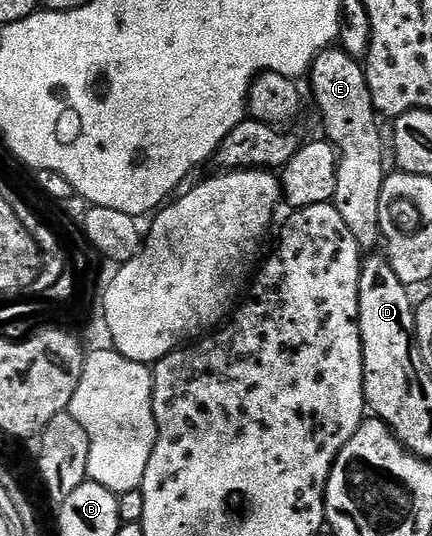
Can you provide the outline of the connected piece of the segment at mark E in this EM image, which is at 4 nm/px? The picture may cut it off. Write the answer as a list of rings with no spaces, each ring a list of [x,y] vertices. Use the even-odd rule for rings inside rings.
[[[331,47],[326,49],[320,55],[316,55],[316,59],[310,65],[310,72],[308,74],[308,82],[310,81],[310,89],[314,92],[314,101],[318,104],[318,113],[322,116],[322,125],[326,128],[324,133],[325,140],[329,141],[338,151],[338,171],[336,173],[336,195],[332,204],[336,207],[336,211],[340,211],[340,216],[344,218],[344,224],[347,225],[348,231],[352,231],[352,235],[356,235],[356,243],[359,249],[363,251],[374,251],[379,248],[382,241],[382,232],[380,231],[380,187],[384,187],[384,179],[388,175],[388,168],[382,162],[382,133],[378,130],[378,121],[380,122],[379,114],[374,111],[374,104],[372,103],[372,95],[368,87],[368,79],[366,78],[366,71],[363,62],[357,57],[349,57],[341,47]]]

